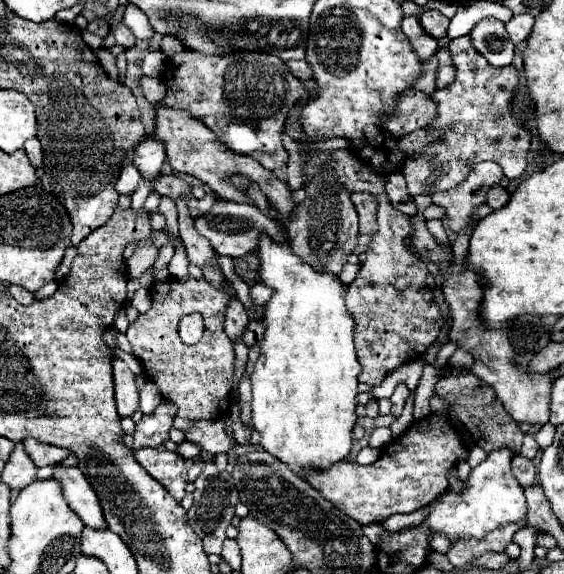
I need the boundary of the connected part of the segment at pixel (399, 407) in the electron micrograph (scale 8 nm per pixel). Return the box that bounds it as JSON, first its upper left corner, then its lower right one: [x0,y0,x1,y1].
[391,383,409,417]

